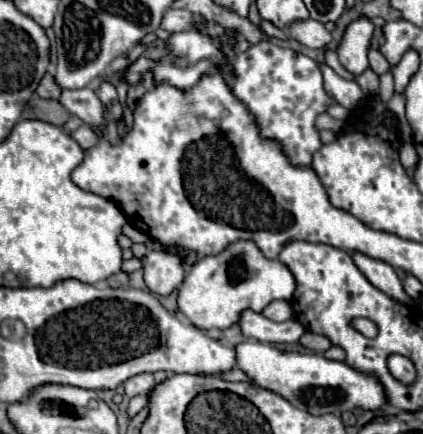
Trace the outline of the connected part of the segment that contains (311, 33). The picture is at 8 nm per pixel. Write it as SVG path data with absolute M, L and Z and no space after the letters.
M305 19L305 21L293 21L287 25L289 35L307 45L307 47L327 47L331 41L331 33L323 27L323 23L315 21L315 19Z

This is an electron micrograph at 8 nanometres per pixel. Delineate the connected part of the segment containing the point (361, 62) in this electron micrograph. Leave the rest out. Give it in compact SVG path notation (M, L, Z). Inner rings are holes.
M361 15L355 21L347 25L343 31L343 39L337 47L337 55L341 65L351 73L351 75L361 75L367 67L367 53L371 49L371 37L373 37L375 25L369 17Z

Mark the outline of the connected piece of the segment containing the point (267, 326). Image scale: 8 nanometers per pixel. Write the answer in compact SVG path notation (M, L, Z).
M251 309L241 311L239 327L241 327L243 337L257 339L263 343L275 343L275 345L293 345L305 333L303 325L297 319L275 323Z

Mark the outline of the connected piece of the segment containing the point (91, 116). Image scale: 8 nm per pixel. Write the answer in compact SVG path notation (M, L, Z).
M91 87L63 89L59 101L69 113L81 117L87 125L99 127L103 123L103 103Z

